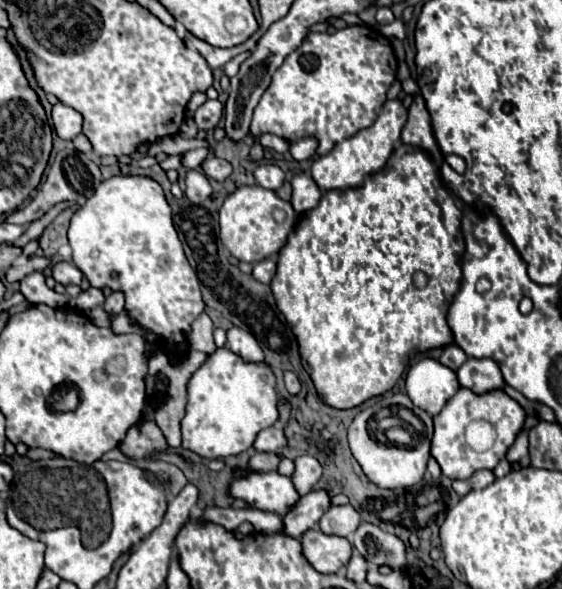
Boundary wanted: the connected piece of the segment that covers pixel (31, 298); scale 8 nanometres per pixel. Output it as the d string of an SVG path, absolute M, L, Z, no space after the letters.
M39 271L27 275L21 281L21 293L25 295L25 299L29 303L45 303L49 307L63 307L63 305L67 305L67 297L65 295L57 295L53 289L49 289L45 285L43 273L39 273Z

